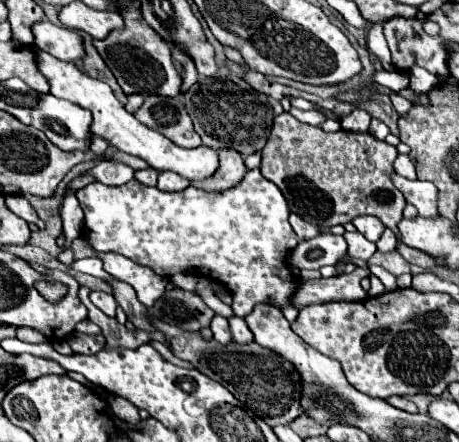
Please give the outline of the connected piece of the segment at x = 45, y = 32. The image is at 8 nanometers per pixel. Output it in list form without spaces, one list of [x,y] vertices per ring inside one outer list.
[[[43,20],[33,26],[33,34],[37,46],[41,46],[45,52],[63,61],[75,62],[85,58],[83,38],[75,31],[63,26],[55,26],[49,20]]]

